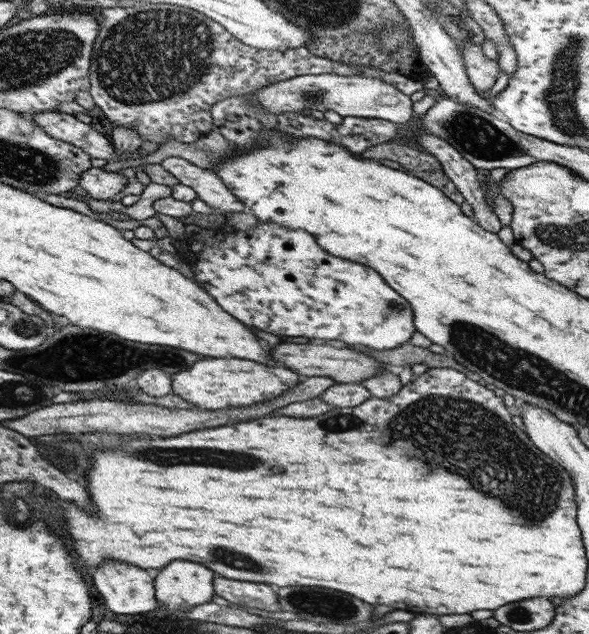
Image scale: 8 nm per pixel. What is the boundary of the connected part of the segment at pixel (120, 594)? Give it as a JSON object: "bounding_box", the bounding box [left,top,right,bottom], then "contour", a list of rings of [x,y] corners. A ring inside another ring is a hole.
{"bounding_box":[93,562,159,616],"contour":[[[107,562],[107,564],[103,564],[93,572],[93,582],[95,582],[101,598],[107,604],[107,608],[111,612],[115,612],[115,614],[133,616],[133,614],[147,614],[147,612],[159,608],[154,577],[147,570],[141,570],[137,566],[119,564],[119,562]]]}

